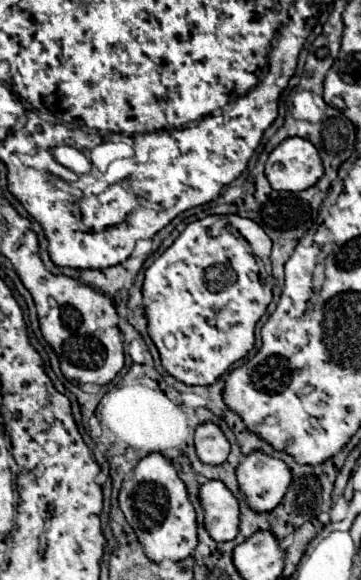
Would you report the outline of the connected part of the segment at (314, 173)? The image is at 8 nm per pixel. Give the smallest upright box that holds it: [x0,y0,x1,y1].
[266,138,324,192]

